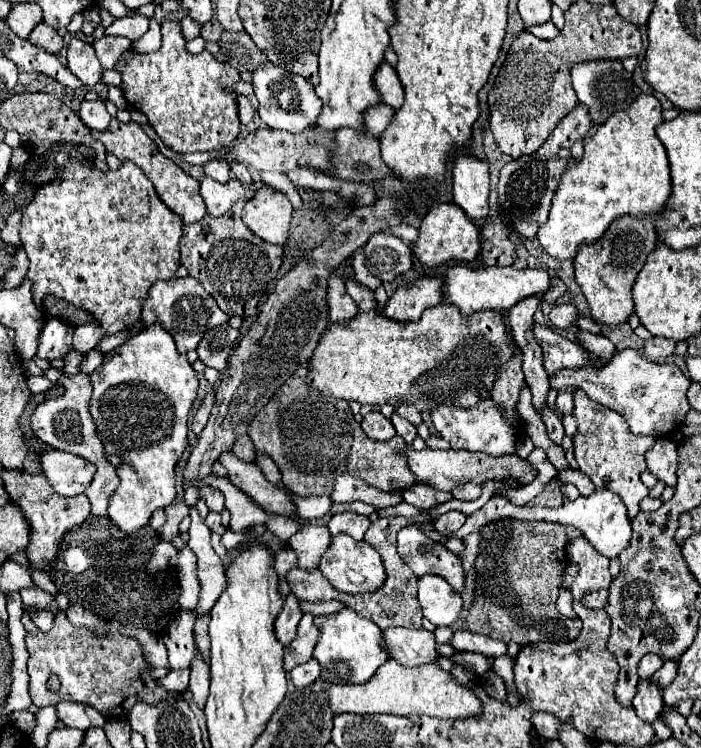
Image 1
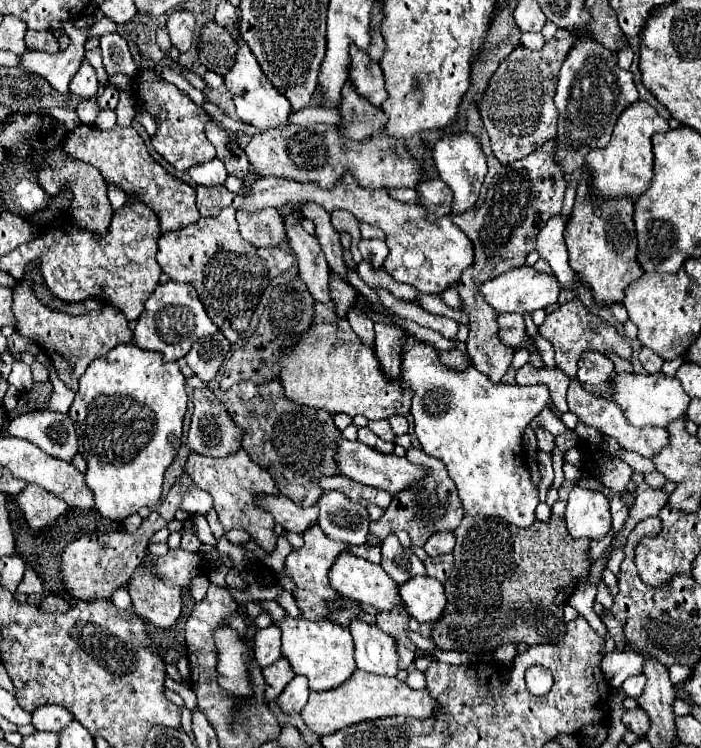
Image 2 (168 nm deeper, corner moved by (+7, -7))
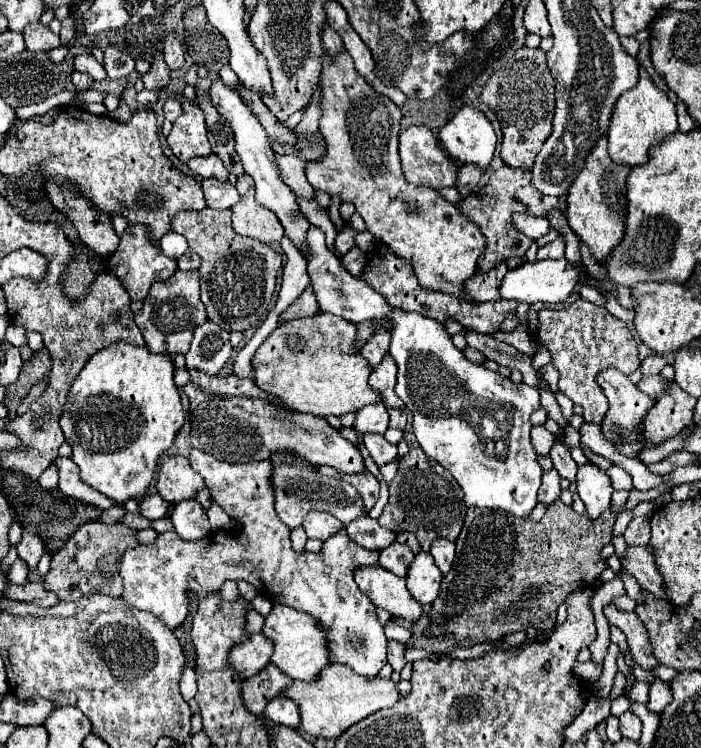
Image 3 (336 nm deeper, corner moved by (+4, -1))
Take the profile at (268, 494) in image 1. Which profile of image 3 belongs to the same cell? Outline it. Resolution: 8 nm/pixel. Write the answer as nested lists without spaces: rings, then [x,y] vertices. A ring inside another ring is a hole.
[[[311,511],[303,521],[303,529],[307,537],[319,541],[327,541],[327,537],[333,537],[343,527],[345,525],[337,517],[331,517],[331,513],[319,513],[319,511]]]

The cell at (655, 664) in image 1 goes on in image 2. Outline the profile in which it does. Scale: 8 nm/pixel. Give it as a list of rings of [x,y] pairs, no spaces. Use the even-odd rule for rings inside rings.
[[[634,675],[634,677],[628,677],[622,685],[624,693],[628,697],[638,697],[640,691],[644,691],[644,683],[646,683],[646,677],[644,675]]]

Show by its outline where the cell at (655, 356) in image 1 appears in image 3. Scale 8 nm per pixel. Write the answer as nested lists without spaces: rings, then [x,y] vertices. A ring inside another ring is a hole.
[[[653,353],[653,355],[649,355],[649,357],[645,357],[643,359],[643,363],[641,363],[641,373],[643,375],[659,375],[661,373],[661,369],[665,367],[667,363],[665,363],[665,359],[661,357],[661,355],[657,355],[657,353]]]

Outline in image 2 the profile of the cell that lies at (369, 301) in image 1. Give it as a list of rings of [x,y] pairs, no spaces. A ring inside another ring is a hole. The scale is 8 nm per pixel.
[[[331,301],[329,303],[314,303],[314,311],[316,311],[316,323],[333,323],[340,320],[336,316],[335,305]]]

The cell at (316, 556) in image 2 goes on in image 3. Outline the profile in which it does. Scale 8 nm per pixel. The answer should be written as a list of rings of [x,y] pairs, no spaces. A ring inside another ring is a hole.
[[[193,449],[189,455],[191,467],[205,479],[205,485],[209,487],[213,502],[220,505],[230,518],[237,520],[243,529],[235,533],[221,533],[215,537],[203,537],[199,541],[183,541],[175,531],[159,533],[157,539],[149,545],[137,545],[133,549],[127,549],[121,561],[121,577],[123,577],[123,599],[141,611],[153,613],[157,619],[161,619],[169,629],[179,627],[189,611],[189,593],[195,593],[199,597],[207,597],[211,593],[217,593],[221,585],[227,579],[233,581],[249,581],[261,595],[271,597],[271,601],[287,607],[295,607],[297,611],[305,611],[313,615],[325,629],[327,629],[327,645],[331,645],[331,663],[349,665],[355,673],[361,673],[365,677],[375,677],[377,671],[387,663],[387,637],[383,633],[383,625],[379,623],[375,615],[375,605],[359,591],[353,571],[363,565],[377,565],[379,553],[367,551],[353,543],[345,531],[333,535],[325,541],[323,549],[319,553],[297,553],[293,551],[289,543],[289,529],[279,521],[275,509],[273,509],[273,491],[271,491],[271,463],[269,461],[257,461],[257,463],[245,463],[245,465],[231,465],[225,461],[217,461],[215,457]]]

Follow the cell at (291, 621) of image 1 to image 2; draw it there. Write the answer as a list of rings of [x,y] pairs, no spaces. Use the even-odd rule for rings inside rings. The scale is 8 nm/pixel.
[[[270,625],[256,635],[256,661],[260,667],[272,665],[280,657],[280,627]]]

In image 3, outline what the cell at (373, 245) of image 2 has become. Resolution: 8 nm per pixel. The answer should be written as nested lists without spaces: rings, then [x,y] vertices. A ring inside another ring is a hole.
[[[345,227],[343,231],[337,233],[333,247],[339,253],[339,257],[343,257],[347,251],[351,251],[355,247],[355,235],[357,235],[357,231],[353,227]]]

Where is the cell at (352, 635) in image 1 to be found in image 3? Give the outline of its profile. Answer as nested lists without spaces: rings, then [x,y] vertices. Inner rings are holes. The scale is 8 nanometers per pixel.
[[[277,605],[265,617],[263,635],[273,643],[273,655],[269,663],[277,665],[281,673],[285,673],[291,679],[315,681],[319,671],[325,665],[329,665],[329,651],[327,651],[327,641],[325,641],[327,631],[307,613],[295,611],[285,605]]]

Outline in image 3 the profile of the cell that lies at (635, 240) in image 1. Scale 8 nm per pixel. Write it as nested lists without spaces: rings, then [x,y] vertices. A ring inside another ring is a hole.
[[[603,135],[595,149],[587,155],[587,165],[579,173],[579,177],[573,181],[569,195],[567,195],[567,221],[569,227],[577,233],[577,237],[591,249],[591,255],[597,261],[603,261],[611,249],[621,241],[623,237],[623,225],[625,225],[625,213],[627,213],[627,165],[617,165],[611,161],[607,153],[607,135]]]

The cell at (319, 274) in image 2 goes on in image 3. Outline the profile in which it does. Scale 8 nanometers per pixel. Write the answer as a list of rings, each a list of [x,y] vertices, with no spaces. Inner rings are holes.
[[[219,77],[211,83],[209,95],[211,95],[213,105],[217,107],[219,115],[225,117],[225,119],[231,123],[233,131],[235,131],[235,141],[237,141],[235,149],[237,149],[237,153],[239,153],[239,157],[241,157],[241,163],[243,163],[245,173],[249,173],[249,175],[255,179],[257,201],[259,201],[261,205],[265,205],[267,209],[271,209],[271,211],[279,217],[279,221],[281,221],[283,227],[285,227],[285,235],[295,243],[295,247],[297,247],[299,251],[303,251],[303,249],[305,249],[305,233],[307,233],[307,229],[309,229],[309,221],[307,221],[307,217],[301,213],[301,209],[297,207],[297,203],[295,203],[295,193],[293,193],[293,191],[281,181],[281,177],[279,177],[279,171],[277,171],[277,167],[275,167],[275,163],[273,163],[273,157],[271,157],[273,153],[271,153],[271,149],[267,147],[267,133],[263,133],[263,127],[261,127],[259,121],[247,111],[247,107],[245,107],[243,101],[239,99],[239,95],[237,95],[229,85],[225,85]]]

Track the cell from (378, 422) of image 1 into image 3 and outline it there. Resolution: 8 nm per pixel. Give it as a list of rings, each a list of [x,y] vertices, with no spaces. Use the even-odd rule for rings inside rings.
[[[365,433],[363,441],[365,441],[365,449],[369,451],[369,455],[377,463],[377,467],[383,467],[383,465],[391,463],[397,457],[397,447],[391,445],[383,435]]]

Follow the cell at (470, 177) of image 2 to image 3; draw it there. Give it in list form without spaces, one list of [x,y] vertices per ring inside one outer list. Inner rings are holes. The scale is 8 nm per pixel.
[[[463,105],[439,129],[439,141],[457,163],[477,163],[485,169],[493,159],[497,135],[477,107]]]

